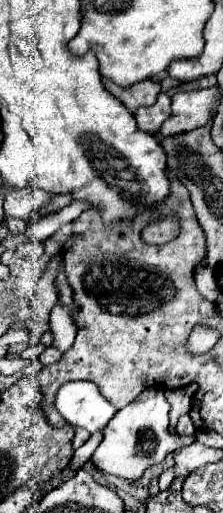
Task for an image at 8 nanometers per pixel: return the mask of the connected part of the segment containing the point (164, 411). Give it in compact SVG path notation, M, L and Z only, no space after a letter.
M156 387L144 389L136 397L136 401L132 401L128 407L120 409L112 417L112 421L104 429L102 443L98 445L98 449L92 455L92 465L104 473L116 475L130 483L136 483L148 467L162 463L168 453L174 453L178 447L192 445L196 441L196 437L178 435L178 433L168 431L168 427L170 427L168 411L170 411L170 405L164 397L164 391L160 391Z

